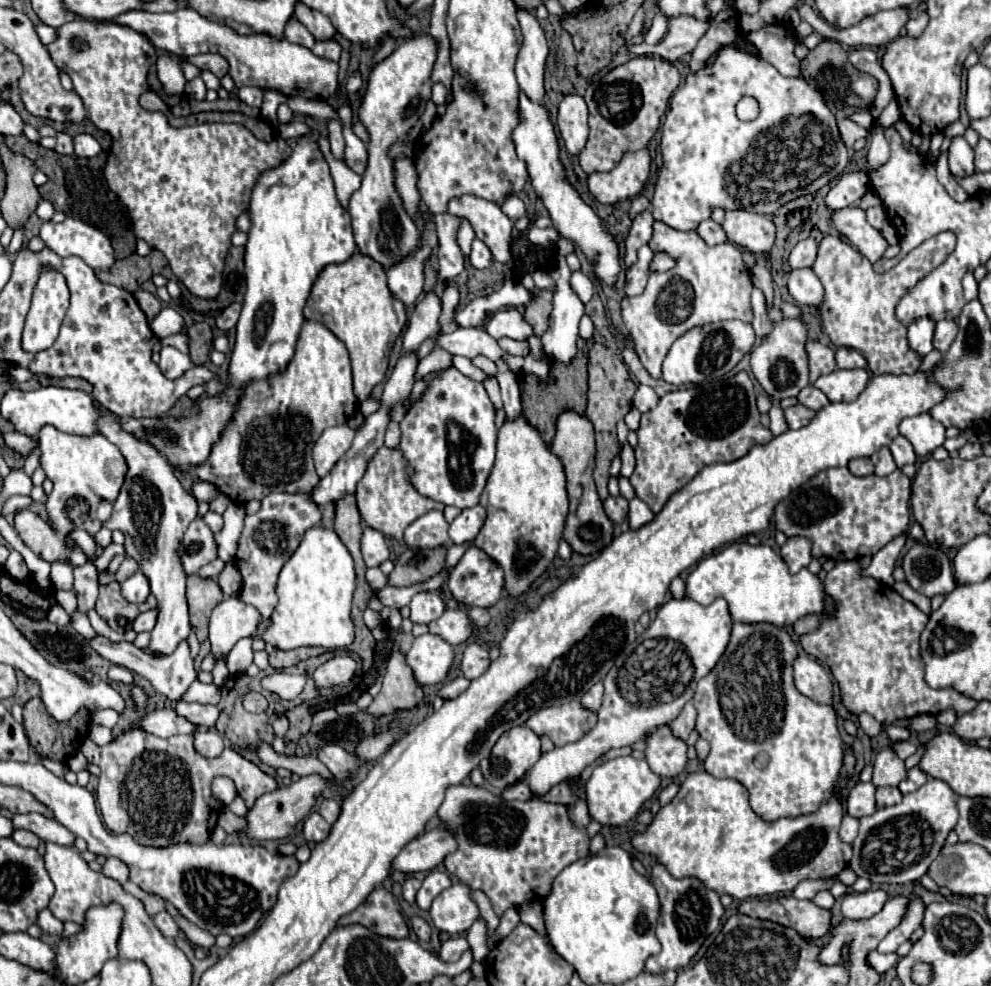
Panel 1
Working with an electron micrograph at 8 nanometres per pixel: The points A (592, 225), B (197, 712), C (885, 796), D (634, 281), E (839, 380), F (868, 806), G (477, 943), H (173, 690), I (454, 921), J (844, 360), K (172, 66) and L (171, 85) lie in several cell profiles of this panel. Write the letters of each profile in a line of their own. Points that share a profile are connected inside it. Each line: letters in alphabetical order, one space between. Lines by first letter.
A
B
C
D
E
F
G
H
I
J
K L

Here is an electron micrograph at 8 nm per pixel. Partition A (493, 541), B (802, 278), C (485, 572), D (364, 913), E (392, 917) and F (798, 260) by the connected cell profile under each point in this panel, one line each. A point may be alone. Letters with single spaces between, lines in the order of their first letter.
A
B
C
D E
F

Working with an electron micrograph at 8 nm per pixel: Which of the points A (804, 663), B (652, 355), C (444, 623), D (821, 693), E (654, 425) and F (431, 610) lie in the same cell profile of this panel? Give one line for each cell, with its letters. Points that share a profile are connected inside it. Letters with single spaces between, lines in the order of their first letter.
A D
B
C
E
F

